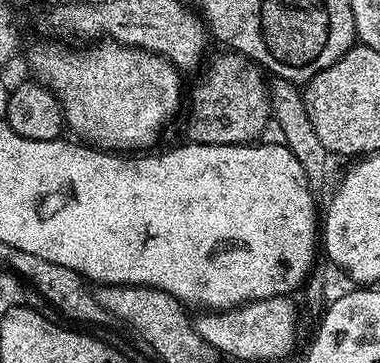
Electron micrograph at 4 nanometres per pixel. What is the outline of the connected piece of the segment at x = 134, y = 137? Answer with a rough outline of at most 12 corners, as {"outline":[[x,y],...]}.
{"outline":[[102,41],[37,50],[78,139],[145,152],[182,109],[172,62]]}

